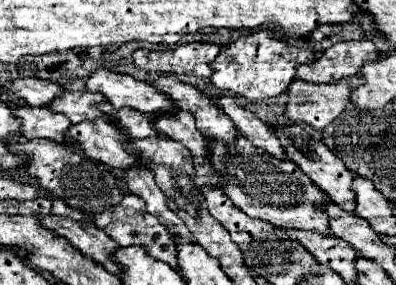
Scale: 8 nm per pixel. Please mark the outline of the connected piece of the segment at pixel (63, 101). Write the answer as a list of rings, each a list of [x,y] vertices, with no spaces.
[[[63,92],[55,96],[55,100],[49,104],[53,112],[63,112],[73,124],[83,122],[83,120],[93,120],[95,116],[101,116],[97,110],[97,104],[103,102],[105,98],[101,94],[93,92]]]

